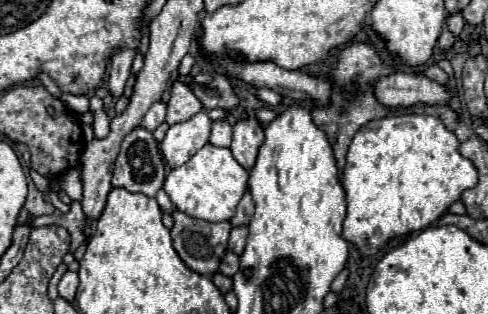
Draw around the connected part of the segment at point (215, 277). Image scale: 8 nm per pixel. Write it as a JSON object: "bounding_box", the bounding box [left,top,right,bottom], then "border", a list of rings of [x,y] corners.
{"bounding_box":[212,272,232,294],"border":[[[220,272],[212,274],[212,282],[214,282],[214,284],[216,284],[216,288],[220,290],[220,294],[226,294],[226,292],[230,292],[230,290],[232,290],[232,278],[228,278],[228,276],[220,274]]]}

